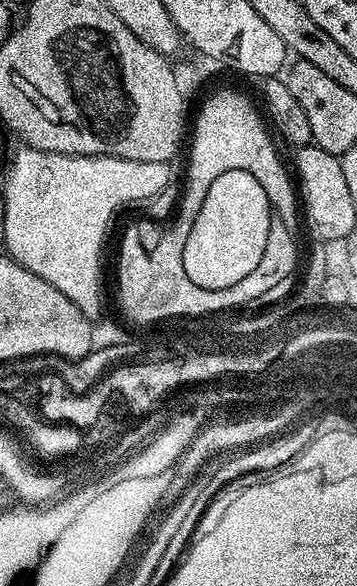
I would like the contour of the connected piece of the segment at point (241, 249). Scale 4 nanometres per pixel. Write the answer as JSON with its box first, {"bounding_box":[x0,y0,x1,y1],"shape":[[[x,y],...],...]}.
{"bounding_box":[182,170,274,289],"shape":[[[227,170],[210,184],[198,218],[186,236],[182,264],[186,275],[196,285],[208,289],[230,288],[242,276],[250,276],[266,252],[266,236],[274,221],[274,207],[268,200],[259,177],[249,170]]]}

